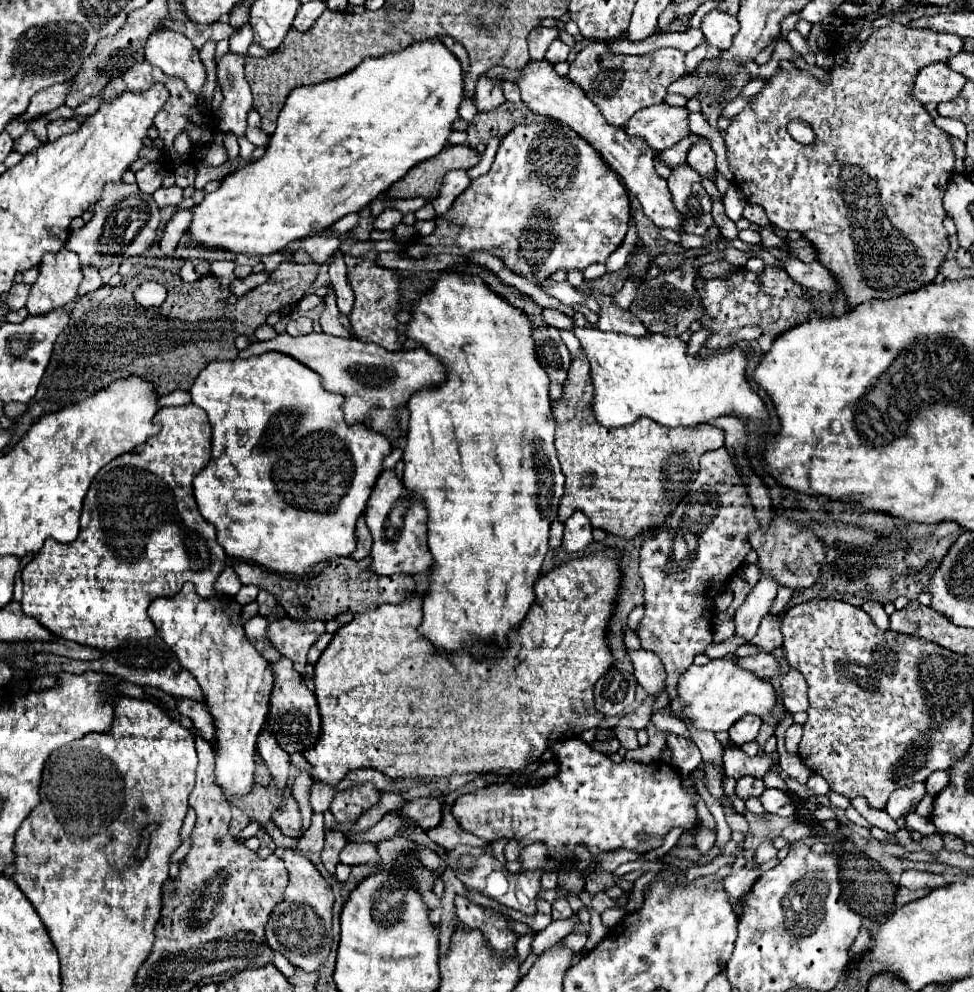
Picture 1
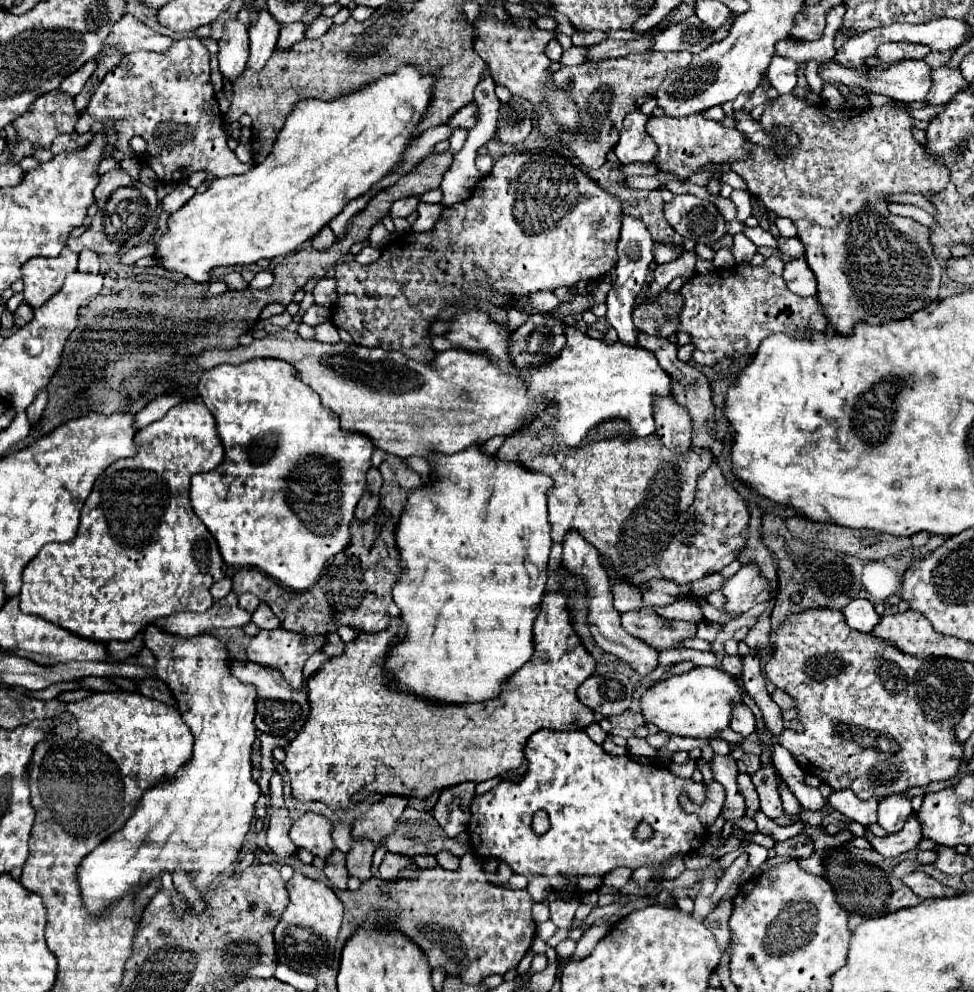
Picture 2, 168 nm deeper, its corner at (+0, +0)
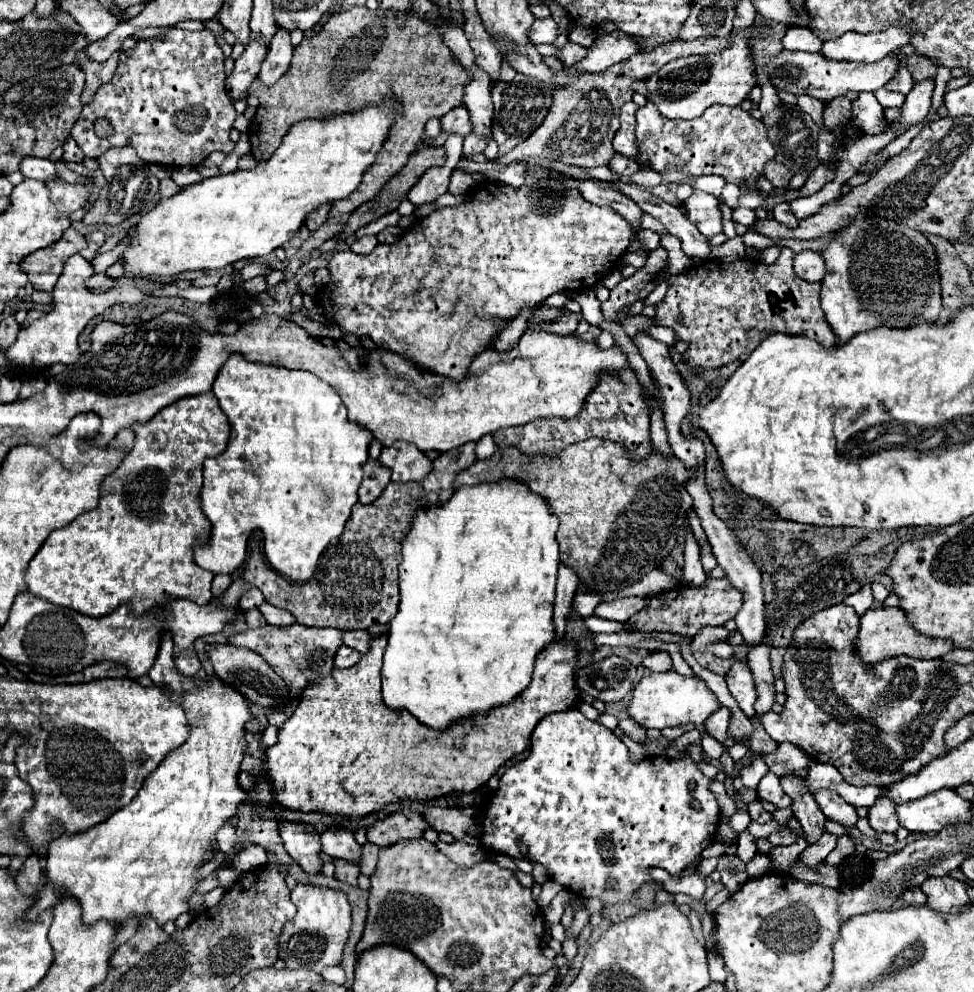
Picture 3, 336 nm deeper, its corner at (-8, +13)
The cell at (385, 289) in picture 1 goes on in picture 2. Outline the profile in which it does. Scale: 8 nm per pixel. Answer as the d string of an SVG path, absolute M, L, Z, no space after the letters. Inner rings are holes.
M527 152L527 154L507 154L503 156L501 160L495 162L493 170L491 170L491 176L489 178L481 178L479 184L475 186L471 198L463 200L463 202L457 202L455 206L451 208L445 208L445 212L441 214L441 218L437 220L437 224L425 232L425 234L417 234L417 232L407 232L407 234L399 234L383 252L381 252L381 258L373 264L367 264L367 266L361 266L359 262L351 260L351 262L341 262L335 266L335 282L337 282L337 308L339 310L331 310L331 320L333 320L333 326L337 328L343 328L347 330L355 344L359 346L367 346L367 348L373 348L373 346L379 346L383 350L397 350L401 354L405 354L407 358L411 360L417 360L417 362L429 362L431 358L435 358L435 350L431 346L431 340L429 340L429 328L431 324L437 320L439 312L445 308L445 306L451 306L451 304L457 304L461 300L463 294L467 296L479 296L481 300L487 300L491 302L493 306L499 306L499 308L509 308L513 306L519 298L523 296L531 296L539 290L557 290L559 286L567 286L567 288L573 288L577 282L583 282L583 280L597 280L601 276L605 276L613 266L615 266L615 242L619 242L619 222L621 222L621 202L611 196L609 192L601 190L593 180L589 180L577 166L573 166L571 162L567 162L565 158L561 156L555 156L555 154L539 154L539 152Z

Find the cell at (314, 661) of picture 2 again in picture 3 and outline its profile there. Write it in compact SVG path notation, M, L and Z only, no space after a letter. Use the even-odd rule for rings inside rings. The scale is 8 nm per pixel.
M341 645L341 647L337 649L337 653L335 653L333 665L335 665L335 667L349 667L349 665L355 665L355 663L359 661L359 657L361 657L359 651L355 651L355 649L347 647L347 645Z

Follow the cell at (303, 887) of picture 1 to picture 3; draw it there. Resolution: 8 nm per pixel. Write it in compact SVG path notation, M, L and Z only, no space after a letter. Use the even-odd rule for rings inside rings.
M297 883L291 891L291 901L297 905L297 915L283 925L279 941L279 957L287 969L313 969L321 973L329 965L339 965L341 951L351 927L351 905L339 889Z

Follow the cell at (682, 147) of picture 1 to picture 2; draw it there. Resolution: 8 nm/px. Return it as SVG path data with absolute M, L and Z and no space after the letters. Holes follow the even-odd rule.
M651 162L651 164L631 164L631 166L621 166L619 170L621 170L623 176L653 176L653 174L657 174L655 162Z

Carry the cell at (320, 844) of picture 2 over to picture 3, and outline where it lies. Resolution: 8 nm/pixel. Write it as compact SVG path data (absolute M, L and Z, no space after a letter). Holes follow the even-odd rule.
M327 827L321 835L321 849L329 857L345 859L351 863L359 861L359 849L361 845L353 839L353 833L345 827Z

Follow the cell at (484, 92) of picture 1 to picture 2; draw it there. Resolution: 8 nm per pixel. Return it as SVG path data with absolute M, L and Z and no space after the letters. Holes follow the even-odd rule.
M467 104L465 108L461 108L451 120L449 120L449 128L455 130L455 128L465 128L465 130L471 130L477 122L477 116L475 116L475 106L473 104Z

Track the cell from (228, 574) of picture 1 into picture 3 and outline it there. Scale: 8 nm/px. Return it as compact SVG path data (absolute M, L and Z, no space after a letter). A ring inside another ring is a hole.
M215 575L213 579L213 597L219 597L227 587L231 585L231 577L229 575Z

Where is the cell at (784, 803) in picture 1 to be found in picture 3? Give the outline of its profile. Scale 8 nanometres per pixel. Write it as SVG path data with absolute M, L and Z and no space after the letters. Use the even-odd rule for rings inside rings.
M771 771L765 773L765 777L761 779L759 787L757 787L757 793L763 801L769 801L777 807L787 807L791 805L791 797L787 797L787 793L783 793L781 785L779 785L779 777Z

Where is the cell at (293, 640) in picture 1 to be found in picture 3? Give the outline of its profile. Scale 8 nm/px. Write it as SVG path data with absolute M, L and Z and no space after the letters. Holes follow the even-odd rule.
M299 623L287 625L287 627L277 627L277 625L263 625L259 629L247 629L243 633L235 633L229 637L229 643L247 647L259 655L287 681L291 689L291 697L299 695L309 683L313 683L319 675L329 673L333 667L333 657L337 647L343 643L341 641L341 631L339 629L315 629L315 627L305 627Z

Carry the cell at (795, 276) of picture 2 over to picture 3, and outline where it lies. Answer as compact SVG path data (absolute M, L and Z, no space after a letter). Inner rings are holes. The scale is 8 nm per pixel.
M801 251L793 261L795 273L805 281L821 281L825 277L825 261L815 251Z

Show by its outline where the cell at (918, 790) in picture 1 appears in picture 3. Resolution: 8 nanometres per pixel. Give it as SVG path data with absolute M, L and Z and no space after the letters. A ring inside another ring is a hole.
M881 797L875 801L875 805L869 809L869 825L875 831L889 831L895 833L899 829L899 819L897 819L897 803L891 801L889 797Z

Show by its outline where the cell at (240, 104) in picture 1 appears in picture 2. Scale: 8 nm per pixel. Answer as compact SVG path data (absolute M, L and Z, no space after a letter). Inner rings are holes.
M231 18L223 26L223 38L219 40L219 70L225 78L237 78L249 58L247 26L239 18Z

